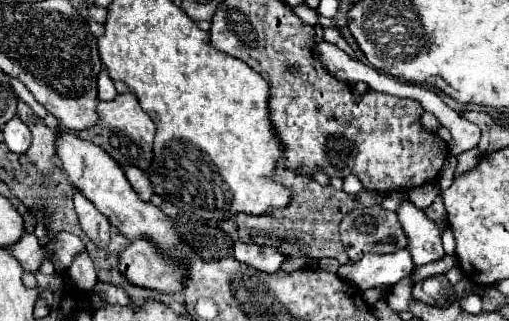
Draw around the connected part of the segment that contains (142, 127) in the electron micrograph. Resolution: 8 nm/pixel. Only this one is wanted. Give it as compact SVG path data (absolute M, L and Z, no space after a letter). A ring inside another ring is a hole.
M126 91L126 93L118 93L112 101L106 101L106 103L98 101L96 113L98 113L98 123L92 129L76 131L74 135L98 145L120 165L130 163L130 165L138 165L144 171L150 169L150 161L152 161L150 145L152 145L152 139L156 133L156 125L146 115L146 111L140 107L136 95Z

